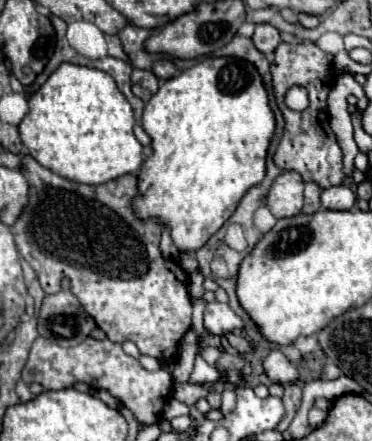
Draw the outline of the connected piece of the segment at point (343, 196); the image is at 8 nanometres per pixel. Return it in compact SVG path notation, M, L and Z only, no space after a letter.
M334 186L322 190L320 202L324 210L350 210L356 204L356 194L346 186Z

